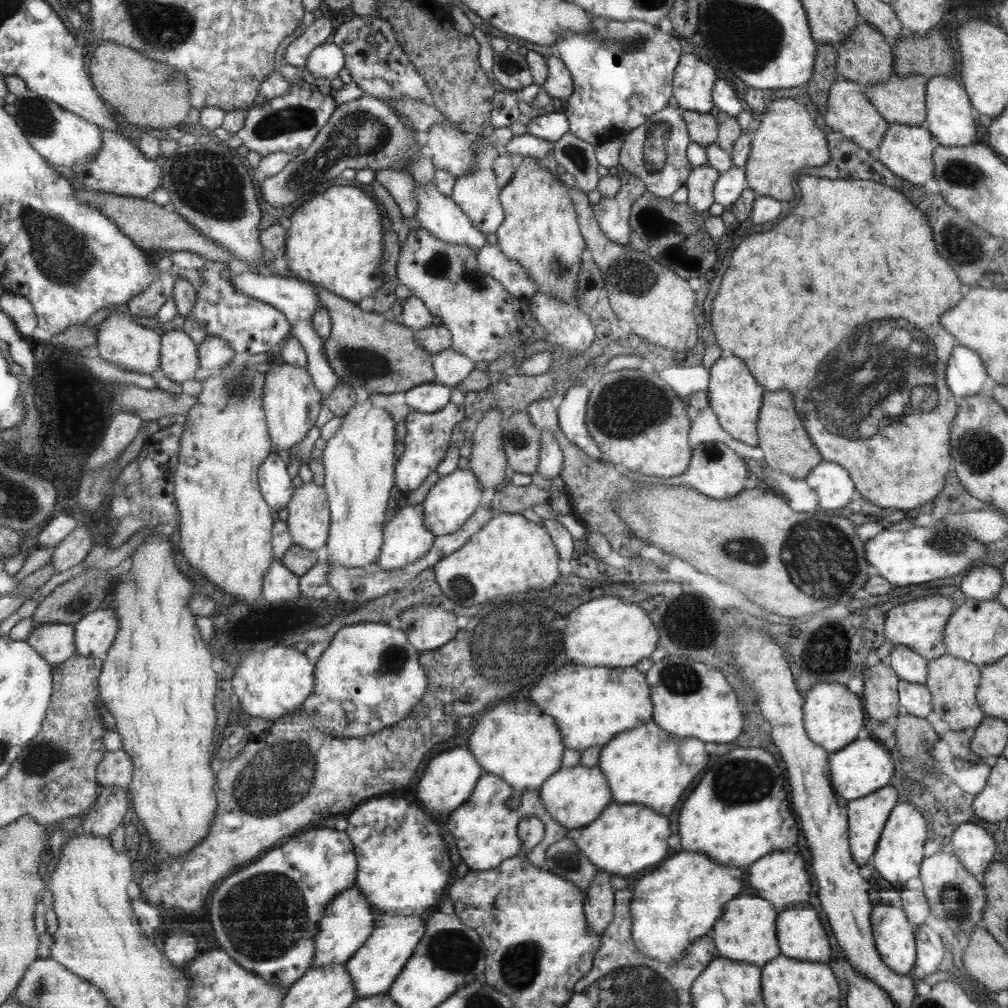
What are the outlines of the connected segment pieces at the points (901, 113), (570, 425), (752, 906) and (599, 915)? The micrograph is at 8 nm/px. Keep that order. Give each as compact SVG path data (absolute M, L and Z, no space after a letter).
M910 74L901 78L894 75L887 82L863 86L861 90L888 124L919 126L925 123L927 79L924 76Z
M584 384L568 385L568 389L556 409L557 422L562 432L560 436L562 439L579 447L589 458L599 459L601 453L584 425L589 393L590 390Z
M746 886L744 892L724 906L720 919L713 928L712 941L719 951L719 957L758 967L767 964L772 958L780 956L780 947L776 939L776 909L768 899L761 898L754 890Z
M597 870L592 884L584 891L584 916L588 921L588 929L598 935L611 921L613 914L615 890L609 883L611 875Z

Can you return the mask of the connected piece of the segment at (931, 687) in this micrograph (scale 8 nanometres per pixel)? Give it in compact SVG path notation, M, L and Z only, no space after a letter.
M945 654L936 659L927 660L927 674L924 685L932 697L932 711L947 722L949 731L974 729L987 716L976 701L976 692L980 684L980 669L976 664Z

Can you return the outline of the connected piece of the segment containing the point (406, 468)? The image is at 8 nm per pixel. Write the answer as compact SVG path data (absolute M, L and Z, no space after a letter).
M447 403L441 410L424 413L413 409L404 418L405 437L402 442L404 450L395 466L395 484L404 495L419 488L419 485L426 479L426 476L435 471L437 464L443 460L449 443L451 432L455 424L459 424L465 418L462 404Z

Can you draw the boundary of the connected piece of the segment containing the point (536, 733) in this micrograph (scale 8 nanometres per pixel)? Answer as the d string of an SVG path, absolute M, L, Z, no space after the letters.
M533 701L499 704L479 718L471 736L469 749L485 773L497 775L512 788L514 799L523 792L538 791L559 770L563 739L555 719L545 714Z

